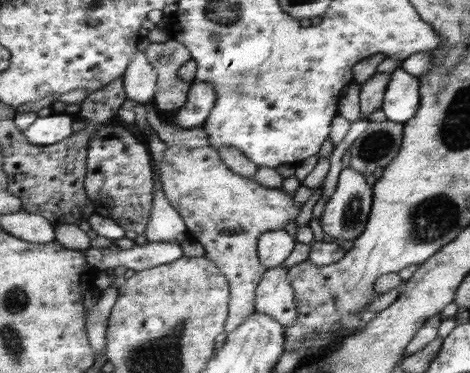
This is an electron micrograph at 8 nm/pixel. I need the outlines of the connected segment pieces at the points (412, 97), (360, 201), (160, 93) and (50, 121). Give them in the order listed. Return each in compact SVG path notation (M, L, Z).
M396 68L387 85L383 112L386 118L399 124L409 122L421 108L421 79Z
M351 167L345 168L340 174L338 188L335 195L328 201L328 205L321 216L321 227L327 235L341 241L357 241L366 232L374 204L374 186L367 184L363 173Z
M170 38L163 43L151 43L147 58L159 74L158 89L153 104L165 116L179 113L189 101L192 84L179 77L179 69L192 59L192 52L181 42Z
M55 108L47 116L39 117L29 128L22 130L29 144L52 145L71 138L74 115L62 112Z

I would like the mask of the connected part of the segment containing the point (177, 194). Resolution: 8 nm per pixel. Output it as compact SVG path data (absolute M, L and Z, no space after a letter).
M185 145L169 146L160 170L167 199L183 216L193 240L208 252L206 257L215 261L230 281L231 304L226 326L229 336L256 312L256 292L268 271L257 256L259 238L264 233L285 228L300 208L295 208L293 196L287 196L282 189L263 187L254 179L233 172L211 145L194 149Z

